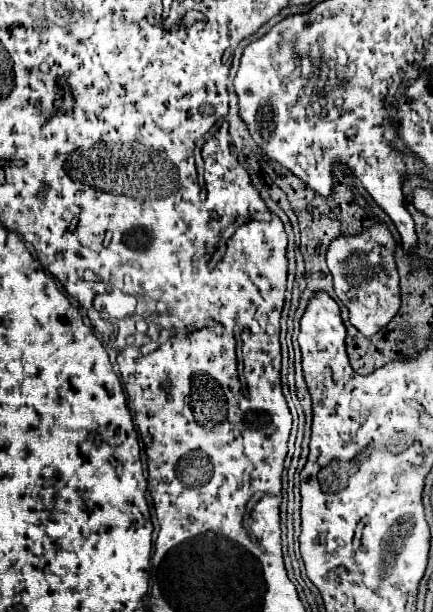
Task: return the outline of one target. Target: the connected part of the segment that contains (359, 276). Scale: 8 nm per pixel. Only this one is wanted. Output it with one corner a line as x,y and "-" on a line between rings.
376,224
360,236
336,238
328,248
328,268
334,276
334,292
350,312
350,324
366,338
386,326
400,308
400,288
394,258
396,242
384,224

